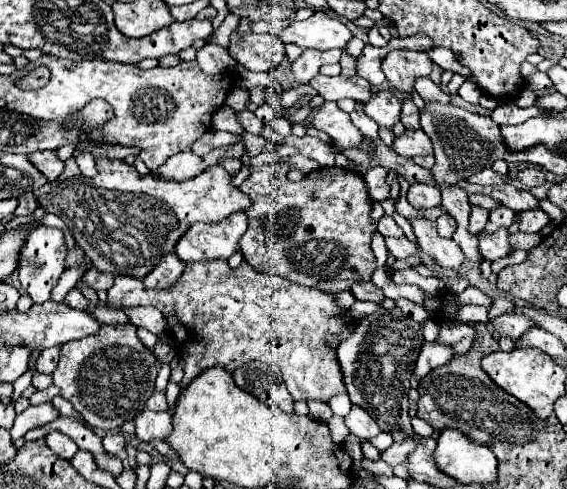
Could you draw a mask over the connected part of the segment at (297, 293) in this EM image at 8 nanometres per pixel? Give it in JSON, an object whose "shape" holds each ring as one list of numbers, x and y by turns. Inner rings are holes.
{"shape":[[214,259,186,263,180,281,168,291,146,289,134,277,116,277,114,287,108,291,108,307,134,305,158,307,168,319,170,335,178,343,178,349,186,351,180,387,186,387,206,367,222,365,232,373,238,365,260,359,280,367,290,395,298,401,328,401,332,395,346,391,336,351,324,345,324,335,334,333,346,339,358,321,348,317,346,309,340,309,324,291,258,273,246,261,238,269,230,269,228,261]]}

